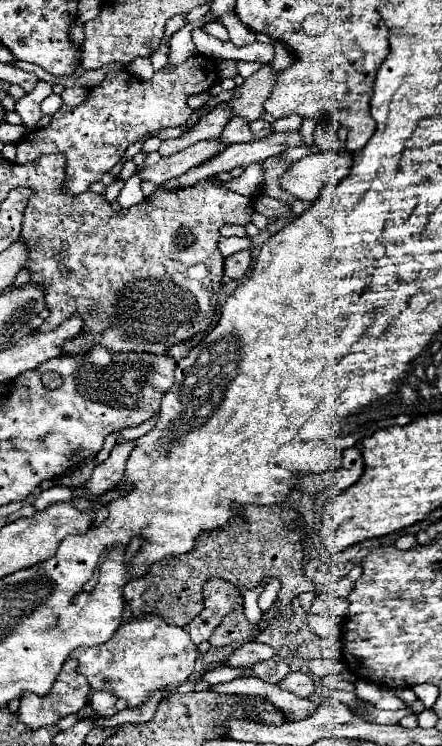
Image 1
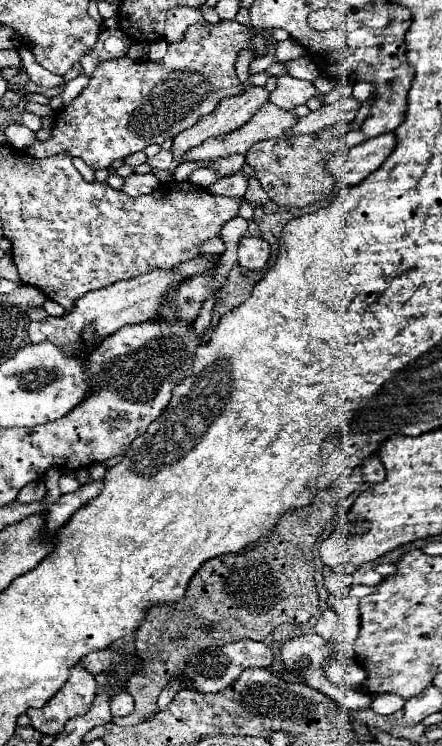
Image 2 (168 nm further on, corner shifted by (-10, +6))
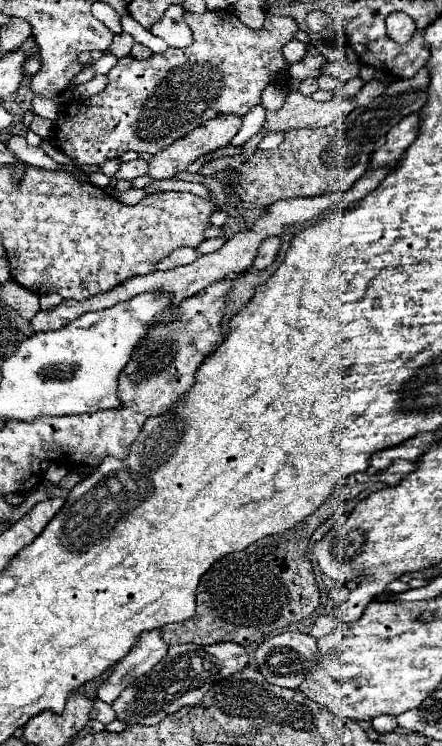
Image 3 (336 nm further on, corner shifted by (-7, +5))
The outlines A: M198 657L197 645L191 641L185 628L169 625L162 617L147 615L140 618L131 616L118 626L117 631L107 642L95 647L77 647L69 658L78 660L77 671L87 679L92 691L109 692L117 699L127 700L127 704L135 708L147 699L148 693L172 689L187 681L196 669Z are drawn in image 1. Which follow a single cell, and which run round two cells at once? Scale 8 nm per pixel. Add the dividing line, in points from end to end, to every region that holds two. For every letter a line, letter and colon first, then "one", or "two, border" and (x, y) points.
A: one

